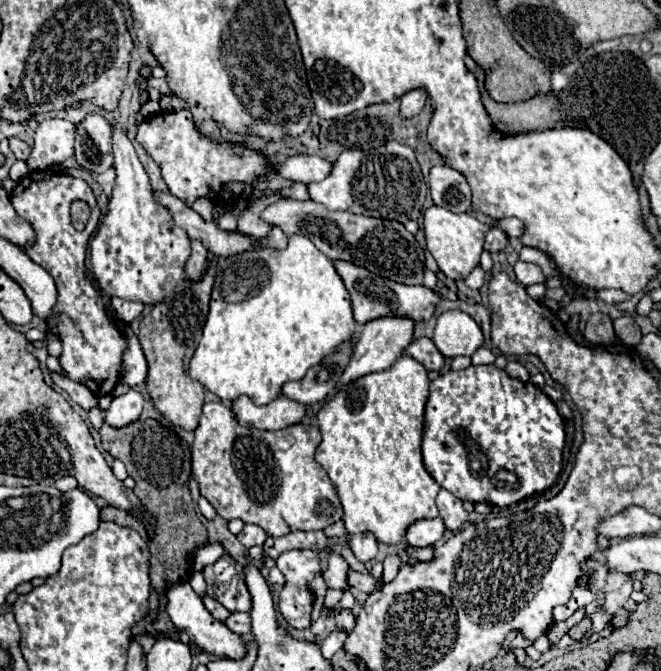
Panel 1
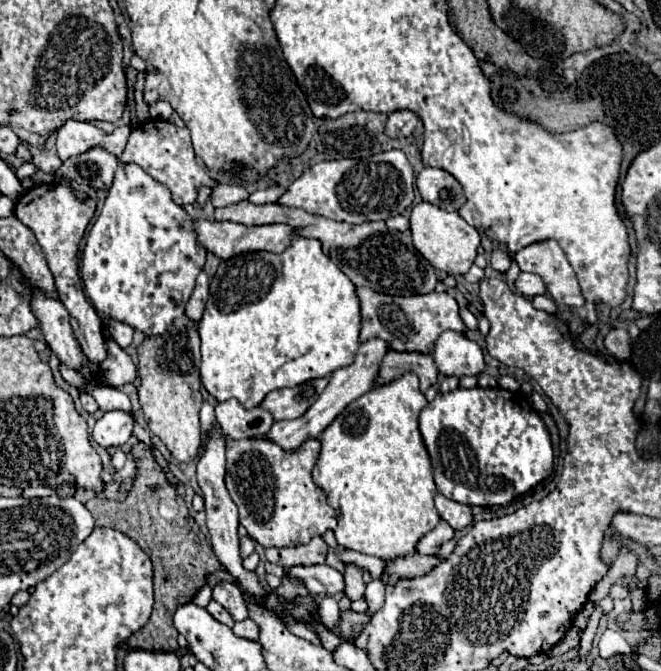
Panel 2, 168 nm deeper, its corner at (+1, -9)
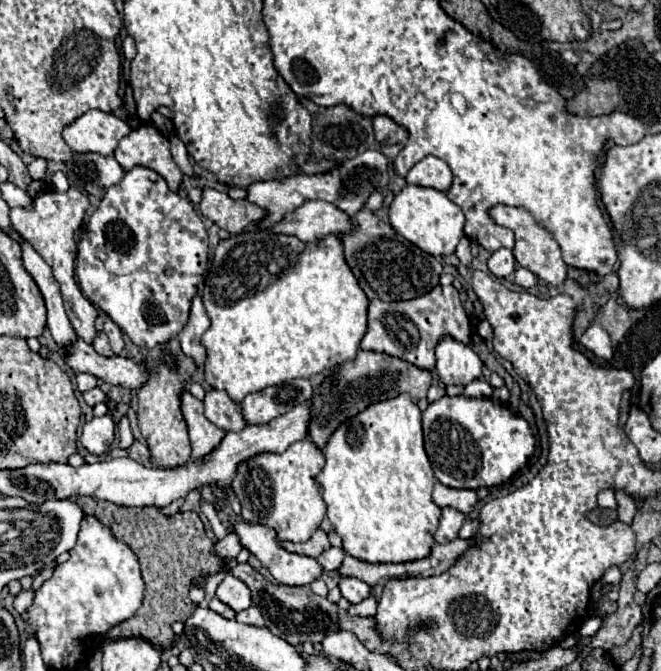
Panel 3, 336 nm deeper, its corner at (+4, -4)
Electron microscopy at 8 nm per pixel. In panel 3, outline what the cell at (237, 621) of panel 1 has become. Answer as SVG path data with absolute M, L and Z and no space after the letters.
M250 606L248 610L242 610L236 614L236 620L242 624L252 624L252 626L264 626L264 618L256 606Z

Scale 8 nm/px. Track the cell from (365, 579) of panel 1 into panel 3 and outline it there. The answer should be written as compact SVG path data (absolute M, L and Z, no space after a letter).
M234 518L230 524L232 524L232 532L240 538L242 548L246 548L252 556L256 556L270 570L270 574L274 576L276 582L290 584L290 586L306 586L312 580L316 580L316 578L322 576L322 566L314 558L286 552L280 546L280 540L276 536L276 530L272 530L268 526L262 526L262 524L250 524L250 522L242 520L242 518Z

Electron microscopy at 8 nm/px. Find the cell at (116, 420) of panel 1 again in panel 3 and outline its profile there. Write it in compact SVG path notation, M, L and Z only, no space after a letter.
M102 416L102 418L92 418L90 422L86 422L82 428L80 442L90 454L100 456L100 454L108 452L110 446L114 444L114 422L112 422L112 418Z

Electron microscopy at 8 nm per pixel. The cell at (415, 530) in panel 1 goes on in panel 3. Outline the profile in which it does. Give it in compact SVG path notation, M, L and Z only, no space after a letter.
M450 506L444 508L442 510L442 518L440 518L440 526L438 526L436 534L434 534L434 540L440 542L440 544L456 540L458 538L458 530L464 524L464 520L466 520L466 516L460 514L456 508L450 508Z

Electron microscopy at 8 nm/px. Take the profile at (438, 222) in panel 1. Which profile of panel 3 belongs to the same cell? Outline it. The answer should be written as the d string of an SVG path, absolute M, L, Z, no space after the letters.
M406 184L392 200L388 208L392 228L402 234L408 242L432 256L446 256L456 250L456 244L464 236L464 214L462 210L448 200L448 196L434 188Z

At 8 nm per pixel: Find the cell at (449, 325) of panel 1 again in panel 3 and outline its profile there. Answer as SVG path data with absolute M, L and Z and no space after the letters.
M444 336L436 348L436 372L444 384L466 386L482 376L482 360L468 346Z

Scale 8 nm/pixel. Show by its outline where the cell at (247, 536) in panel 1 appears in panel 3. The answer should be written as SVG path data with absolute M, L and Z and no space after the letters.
M228 532L226 538L222 538L222 540L218 540L218 542L214 544L212 554L216 554L216 556L222 558L222 560L230 560L230 558L236 558L240 550L242 550L242 546L240 546L240 542L238 542L238 536L236 536L234 532Z

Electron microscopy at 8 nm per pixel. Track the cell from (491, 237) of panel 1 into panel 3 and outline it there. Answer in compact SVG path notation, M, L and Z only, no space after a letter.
M508 248L496 250L496 252L490 256L490 260L488 260L488 268L490 268L490 272L492 272L494 276L498 276L498 278L510 276L510 274L516 270L516 260L514 260L512 250L508 250Z

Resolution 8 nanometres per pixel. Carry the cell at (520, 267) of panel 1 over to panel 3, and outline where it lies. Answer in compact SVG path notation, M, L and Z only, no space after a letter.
M516 268L516 272L514 272L514 282L516 282L520 288L532 288L532 286L536 286L538 278L536 278L530 270L526 270L526 268Z

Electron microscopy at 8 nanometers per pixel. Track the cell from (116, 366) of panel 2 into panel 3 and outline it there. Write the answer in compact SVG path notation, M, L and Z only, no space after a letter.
M98 332L98 336L94 338L92 346L94 346L94 350L96 350L98 354L102 354L102 356L112 356L112 354L114 354L114 352L110 350L110 344L108 344L108 336L106 336L104 332Z

